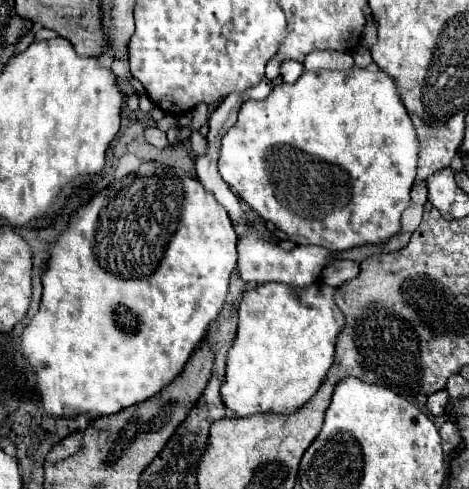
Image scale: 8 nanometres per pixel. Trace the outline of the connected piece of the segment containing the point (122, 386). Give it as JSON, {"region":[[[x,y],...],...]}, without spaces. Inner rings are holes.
{"region":[[[144,162],[138,174],[114,182],[106,190],[106,194],[96,196],[88,204],[84,204],[70,220],[68,230],[52,244],[48,252],[48,270],[42,276],[44,294],[40,310],[32,318],[32,322],[24,328],[24,332],[18,336],[18,352],[26,356],[28,364],[36,374],[36,386],[46,414],[54,418],[76,418],[84,414],[90,420],[96,420],[102,416],[116,414],[124,408],[130,408],[142,400],[148,400],[150,396],[160,392],[166,384],[170,384],[170,380],[174,380],[182,372],[190,354],[200,346],[210,324],[218,318],[226,302],[230,274],[236,268],[236,240],[238,236],[234,232],[234,226],[226,210],[202,188],[202,184],[196,178],[190,176],[180,178],[174,174],[174,170],[162,168],[154,162]]]}

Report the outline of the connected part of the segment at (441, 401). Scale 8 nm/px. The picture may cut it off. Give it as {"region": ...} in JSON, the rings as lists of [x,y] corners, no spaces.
{"region":[[[442,390],[442,392],[436,392],[436,394],[430,394],[430,396],[428,396],[426,408],[430,410],[430,414],[440,416],[440,414],[444,414],[444,406],[446,406],[446,404],[448,404],[448,392]]]}

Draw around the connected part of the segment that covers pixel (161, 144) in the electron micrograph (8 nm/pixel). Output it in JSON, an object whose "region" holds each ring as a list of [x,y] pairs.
{"region":[[[146,128],[144,130],[144,136],[146,136],[146,140],[152,144],[152,146],[156,146],[156,148],[166,148],[168,146],[168,138],[166,138],[166,132],[162,132],[162,130],[158,130],[158,128]]]}

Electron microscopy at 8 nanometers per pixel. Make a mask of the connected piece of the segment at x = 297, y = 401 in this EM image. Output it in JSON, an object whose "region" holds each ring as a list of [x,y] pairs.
{"region":[[[318,280],[310,284],[310,288],[304,288],[300,292],[296,292],[288,284],[270,282],[254,290],[248,290],[244,294],[238,308],[238,316],[240,316],[238,334],[228,352],[226,382],[222,384],[222,390],[220,390],[226,408],[230,408],[234,416],[242,418],[242,416],[260,414],[260,412],[290,414],[314,396],[314,392],[326,378],[328,368],[332,366],[336,338],[346,324],[344,314],[334,302],[334,292],[336,288]]]}

